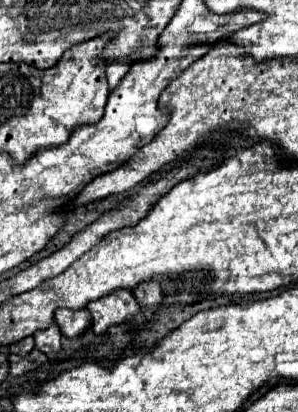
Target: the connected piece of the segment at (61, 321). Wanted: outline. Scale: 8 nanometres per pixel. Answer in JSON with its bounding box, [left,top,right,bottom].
[54,308,92,338]

